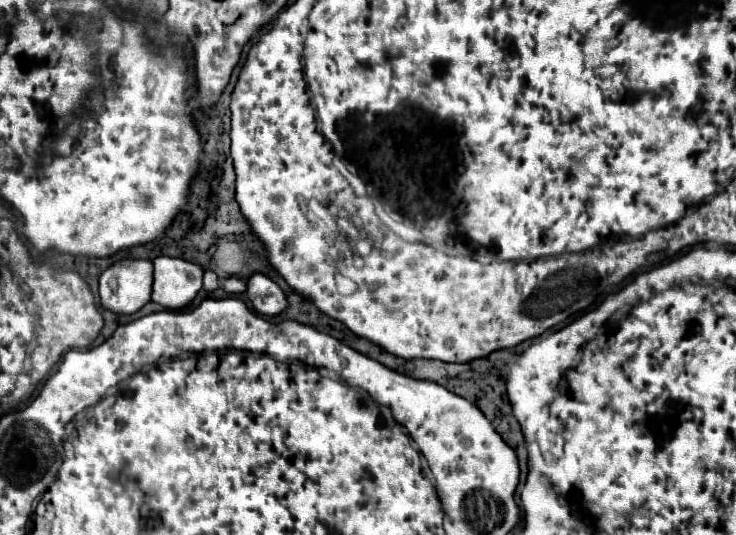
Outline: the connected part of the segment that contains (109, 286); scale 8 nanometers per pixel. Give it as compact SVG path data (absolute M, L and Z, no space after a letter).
M127 259L113 263L99 277L99 301L103 309L131 315L151 299L153 263Z

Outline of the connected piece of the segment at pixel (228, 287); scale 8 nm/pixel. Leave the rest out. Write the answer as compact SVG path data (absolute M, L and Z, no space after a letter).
M233 279L233 281L219 281L219 289L227 293L243 293L245 291L245 281Z

